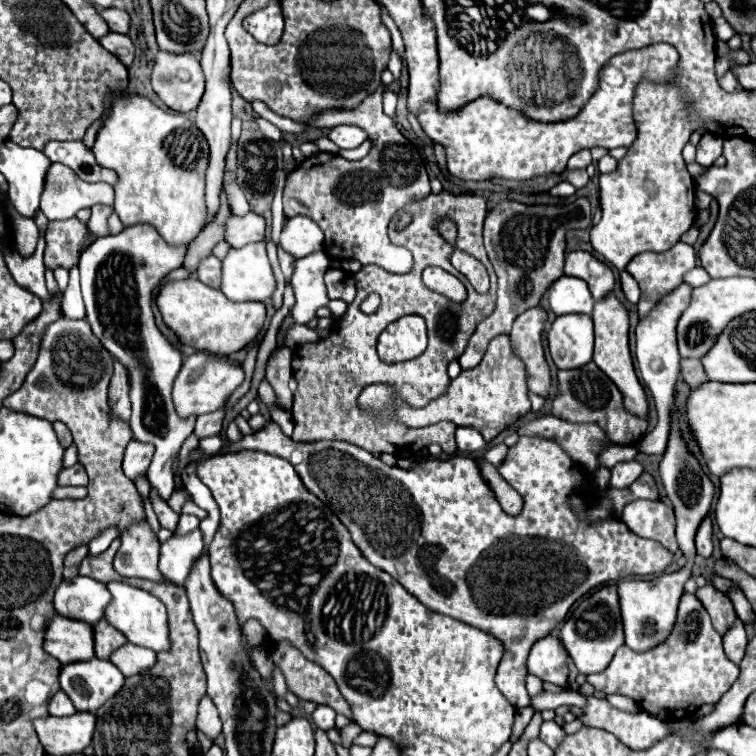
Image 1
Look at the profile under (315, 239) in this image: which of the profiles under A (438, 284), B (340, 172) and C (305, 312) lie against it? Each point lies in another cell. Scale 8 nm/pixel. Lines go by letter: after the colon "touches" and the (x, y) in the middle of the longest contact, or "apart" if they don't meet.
A: apart
B: touches (316, 223)
C: touches (310, 254)

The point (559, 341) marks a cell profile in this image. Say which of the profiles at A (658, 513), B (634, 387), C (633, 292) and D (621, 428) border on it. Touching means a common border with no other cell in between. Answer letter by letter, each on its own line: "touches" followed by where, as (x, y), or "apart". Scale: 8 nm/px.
A: apart
B: touches (594, 336)
C: apart
D: touches (574, 368)

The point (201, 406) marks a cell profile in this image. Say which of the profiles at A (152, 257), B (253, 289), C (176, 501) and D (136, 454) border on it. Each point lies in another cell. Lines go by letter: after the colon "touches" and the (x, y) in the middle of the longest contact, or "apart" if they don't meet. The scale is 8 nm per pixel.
A: touches (172, 396)
B: apart
C: apart
D: apart

